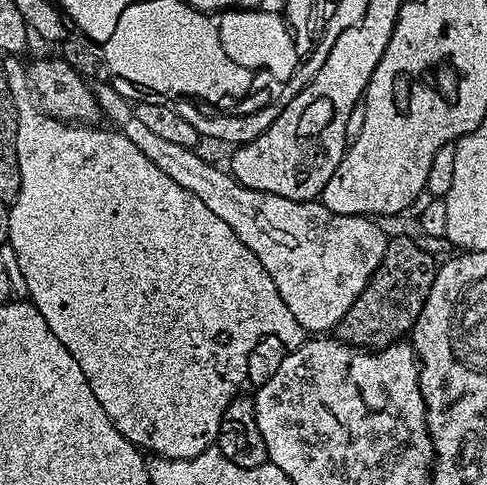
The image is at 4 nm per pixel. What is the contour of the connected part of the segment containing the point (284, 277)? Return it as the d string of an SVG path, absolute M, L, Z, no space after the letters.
M108 82L95 85L96 101L101 113L112 119L111 127L118 130L162 174L174 178L178 186L190 190L196 198L209 207L246 247L262 262L266 274L278 286L282 302L298 318L298 322L308 334L328 334L354 306L358 294L370 282L374 270L382 262L389 237L382 234L375 219L350 214L334 214L322 202L316 200L291 200L278 194L259 192L242 186L231 171L215 168L208 160L199 156L199 151L178 146L178 142L168 142L159 134L152 133L136 116L133 101L118 94Z

